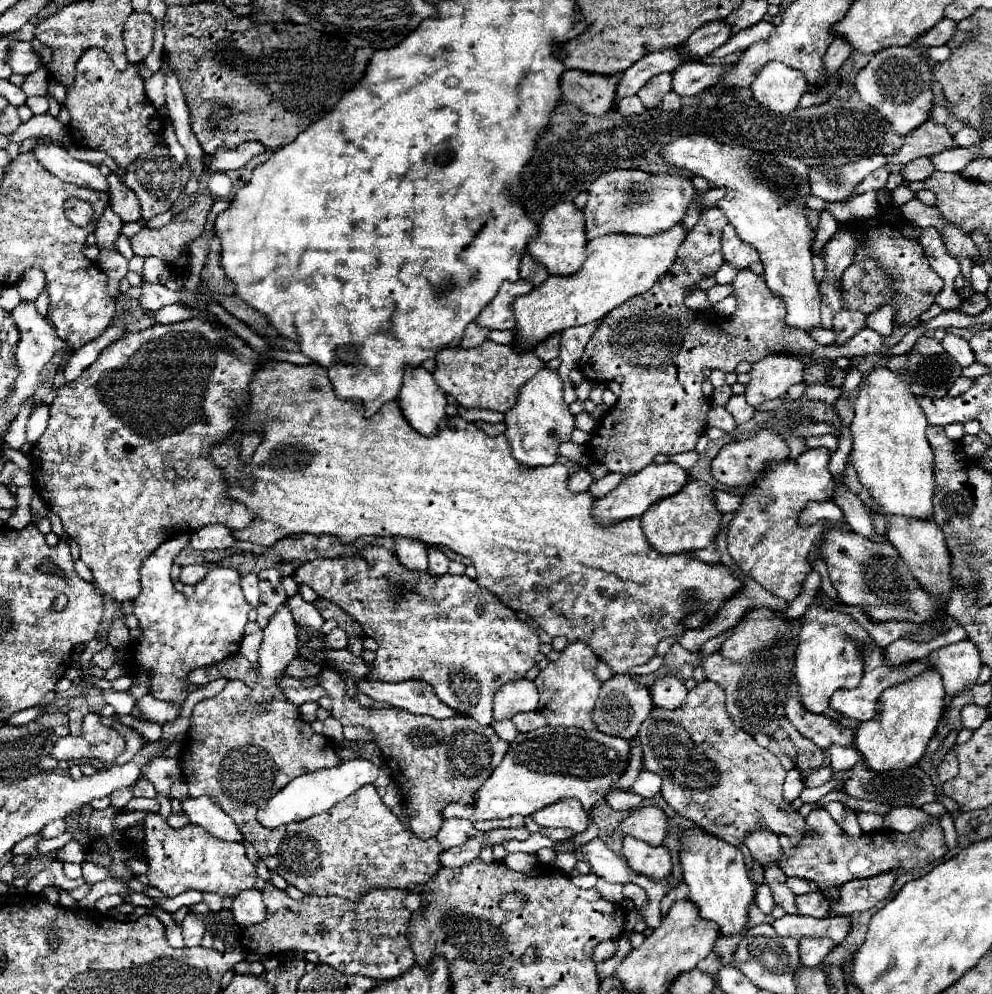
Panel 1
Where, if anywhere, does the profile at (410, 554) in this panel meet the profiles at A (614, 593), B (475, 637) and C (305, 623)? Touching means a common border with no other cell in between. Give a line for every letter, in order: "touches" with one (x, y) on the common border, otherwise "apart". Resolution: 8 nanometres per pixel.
A: touches (412, 538)
B: touches (406, 566)
C: apart

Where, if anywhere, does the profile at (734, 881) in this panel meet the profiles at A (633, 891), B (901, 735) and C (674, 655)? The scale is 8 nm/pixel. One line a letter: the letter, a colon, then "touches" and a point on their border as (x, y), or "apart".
A: apart
B: apart
C: apart

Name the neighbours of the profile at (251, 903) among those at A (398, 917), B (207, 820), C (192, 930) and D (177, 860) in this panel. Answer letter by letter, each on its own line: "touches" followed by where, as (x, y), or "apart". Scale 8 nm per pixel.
A: touches (265, 912)
B: apart
C: apart
D: touches (243, 890)

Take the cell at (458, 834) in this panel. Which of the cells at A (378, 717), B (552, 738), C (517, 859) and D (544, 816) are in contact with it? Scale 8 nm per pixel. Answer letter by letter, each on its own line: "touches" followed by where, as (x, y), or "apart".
A: touches (439, 828)
B: touches (459, 818)
C: apart
D: apart

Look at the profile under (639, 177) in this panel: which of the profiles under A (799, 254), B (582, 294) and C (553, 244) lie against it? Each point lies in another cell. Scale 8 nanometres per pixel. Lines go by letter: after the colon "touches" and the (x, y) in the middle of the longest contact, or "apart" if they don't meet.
A: touches (684, 173)
B: touches (635, 234)
C: touches (584, 225)

